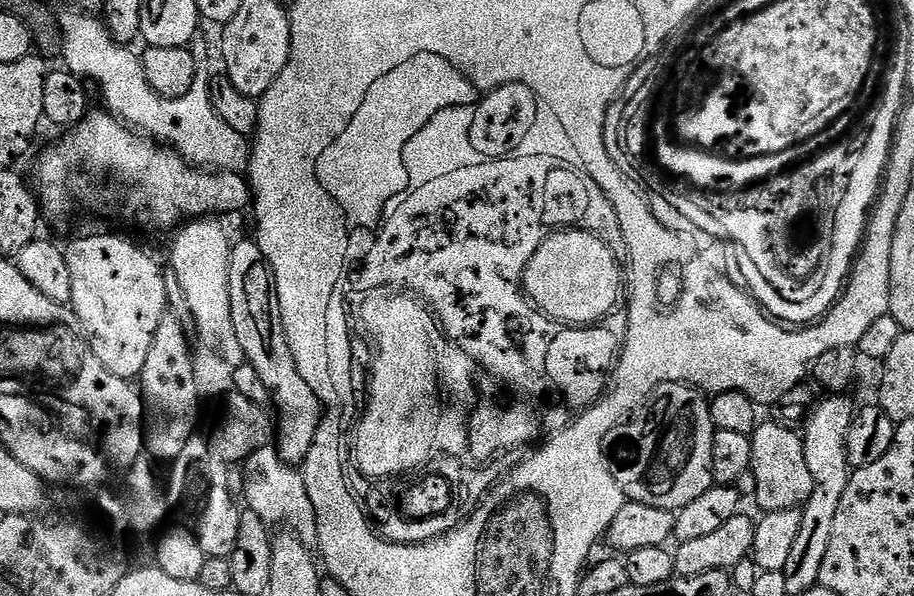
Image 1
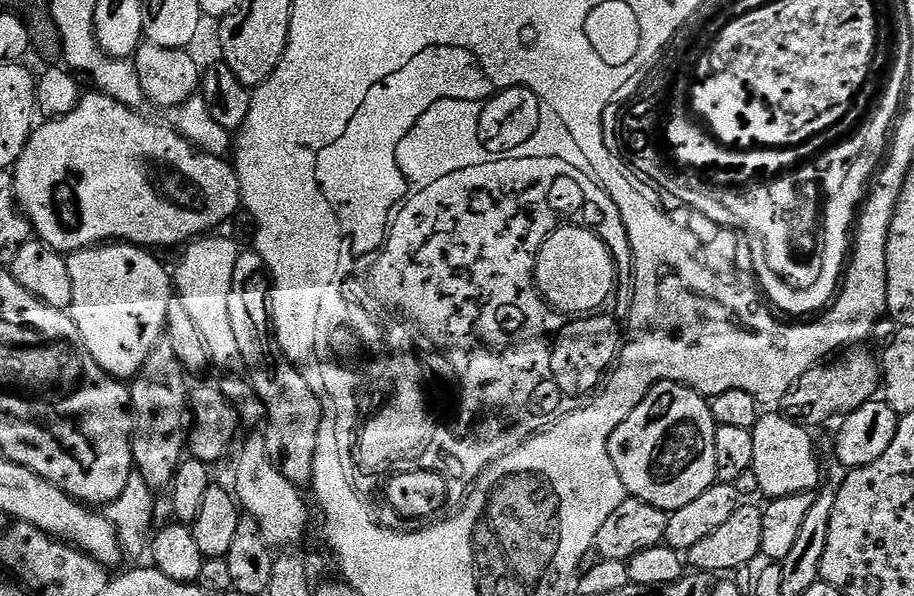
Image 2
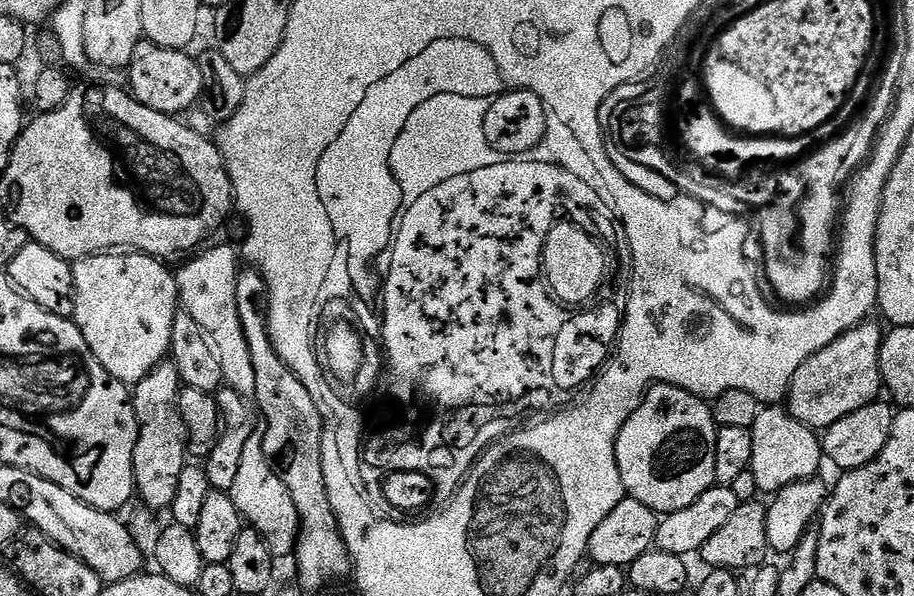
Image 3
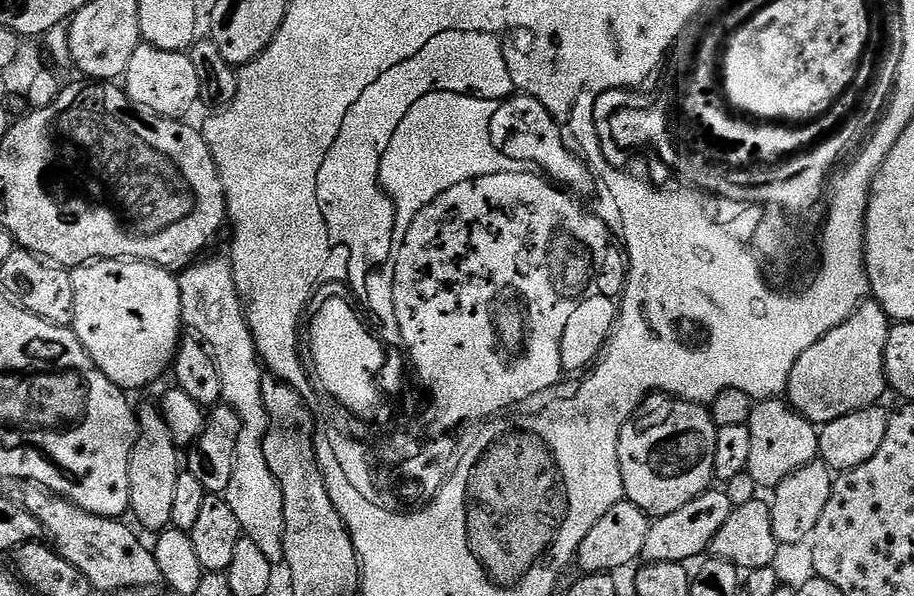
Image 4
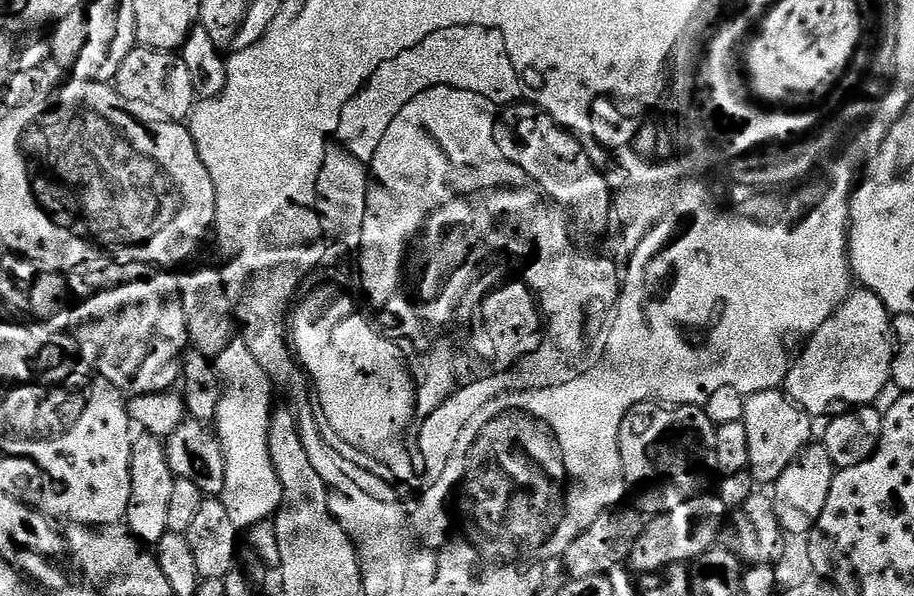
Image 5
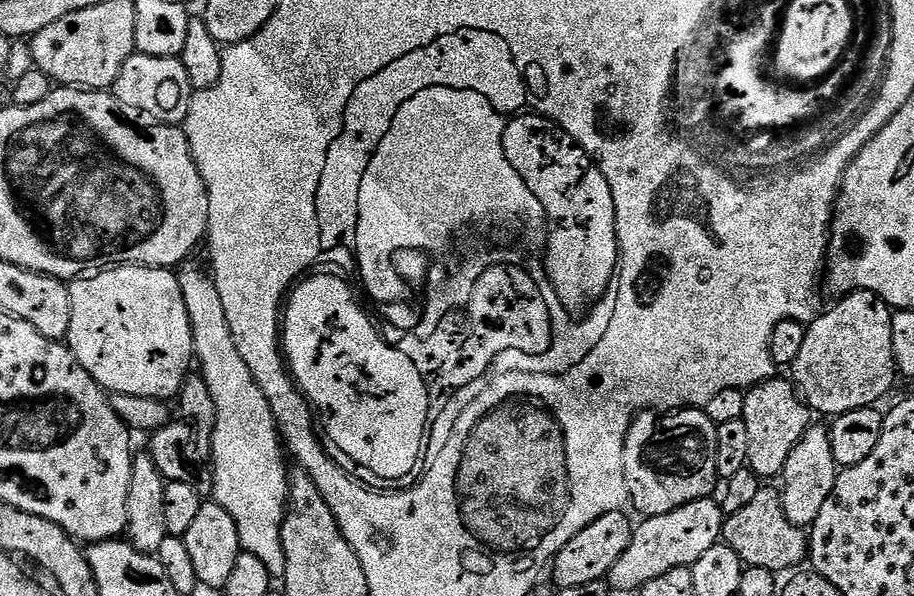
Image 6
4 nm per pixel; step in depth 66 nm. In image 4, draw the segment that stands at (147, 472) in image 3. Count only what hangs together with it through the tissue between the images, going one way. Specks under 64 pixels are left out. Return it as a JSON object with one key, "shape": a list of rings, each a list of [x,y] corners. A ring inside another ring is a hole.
{"shape":[[[155,403],[139,405],[138,408],[138,431],[136,441],[130,454],[130,512],[136,515],[136,520],[144,528],[149,528],[152,534],[159,534],[169,527],[174,514],[174,486],[182,471],[182,452],[178,447],[176,439],[172,437],[168,429],[164,415],[160,413]]]}

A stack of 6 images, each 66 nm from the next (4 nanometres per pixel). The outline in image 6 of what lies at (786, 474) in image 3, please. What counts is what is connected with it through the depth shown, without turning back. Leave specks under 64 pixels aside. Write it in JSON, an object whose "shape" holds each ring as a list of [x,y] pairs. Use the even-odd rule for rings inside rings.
{"shape":[[[773,378],[758,384],[754,388],[747,389],[744,397],[744,418],[746,422],[746,431],[750,434],[750,458],[748,459],[748,467],[761,478],[767,476],[779,477],[786,466],[786,458],[790,458],[790,450],[794,450],[794,446],[798,446],[798,442],[802,438],[802,434],[806,434],[806,430],[810,426],[810,409],[796,390],[795,384],[791,379]]]}

